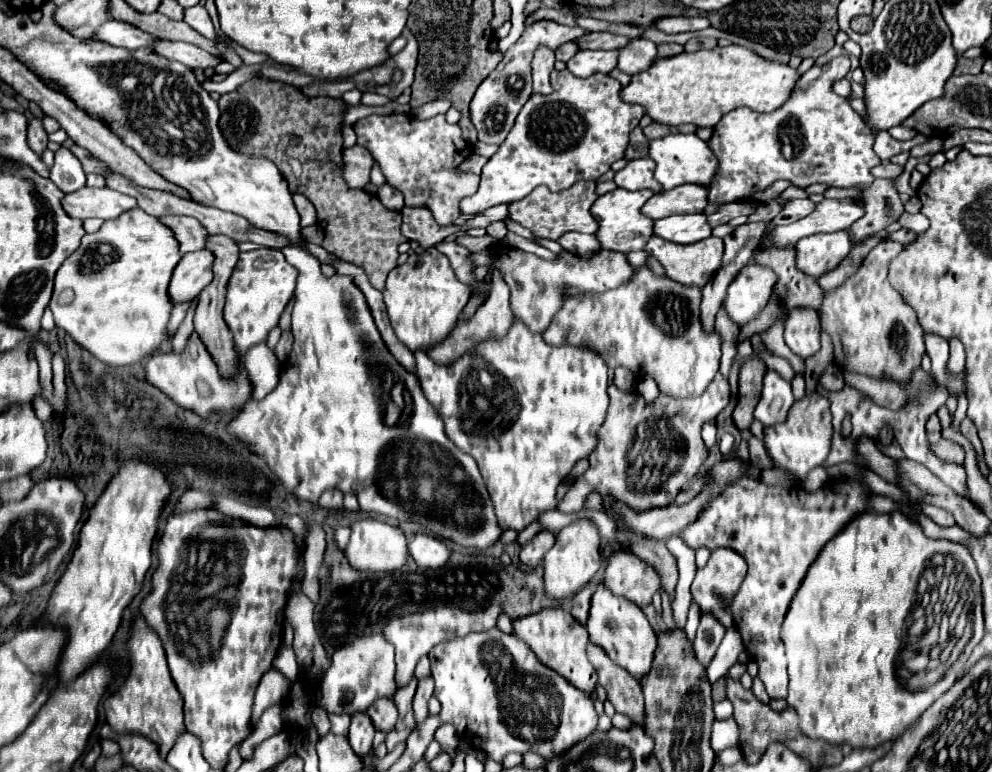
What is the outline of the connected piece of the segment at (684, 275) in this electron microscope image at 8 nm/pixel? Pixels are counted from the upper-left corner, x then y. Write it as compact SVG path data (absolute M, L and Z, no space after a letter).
M653 234L649 238L645 250L663 264L663 268L667 272L667 278L671 278L675 282L681 282L681 284L687 284L687 286L699 286L699 288L703 288L703 284L707 284L707 280L711 280L711 276L715 274L715 270L721 264L723 240L715 238L715 236L709 236L709 238L699 240L695 244L675 244L675 242L663 240L663 238L659 238L659 236Z

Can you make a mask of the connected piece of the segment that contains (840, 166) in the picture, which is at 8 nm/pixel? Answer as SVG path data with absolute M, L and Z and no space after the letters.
M849 56L833 58L823 66L815 64L799 78L791 100L779 112L757 114L749 108L739 108L723 116L709 138L709 148L719 160L709 186L709 202L751 200L755 192L765 190L775 180L789 180L803 190L817 182L841 188L863 184L867 188L875 180L869 170L881 164L873 152L875 134L851 108L849 100L833 92L833 82L845 78L849 68Z

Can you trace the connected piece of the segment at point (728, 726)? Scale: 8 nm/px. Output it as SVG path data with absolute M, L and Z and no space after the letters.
M727 718L727 720L717 720L713 724L713 746L715 746L715 752L721 752L725 748L731 748L731 746L737 746L737 740L739 740L739 728L735 724L733 718Z

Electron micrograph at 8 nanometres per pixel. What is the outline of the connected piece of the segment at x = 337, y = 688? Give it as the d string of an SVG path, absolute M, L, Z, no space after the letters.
M381 634L359 636L351 644L345 644L335 650L331 656L331 668L323 678L323 684L317 690L317 704L327 712L347 712L355 714L363 708L369 708L377 698L391 698L397 692L395 682L395 660L393 644Z

